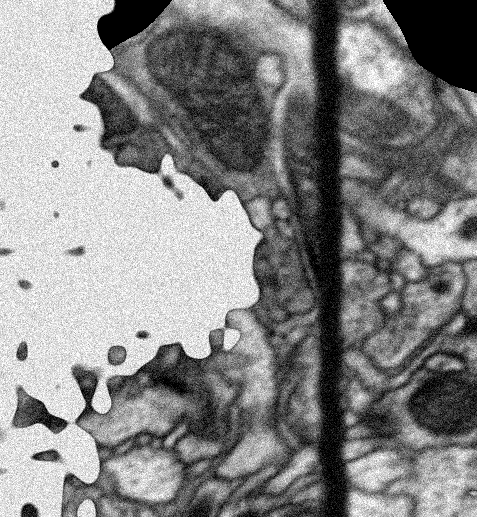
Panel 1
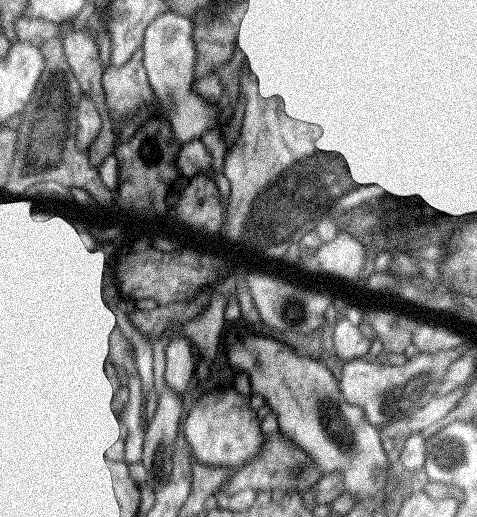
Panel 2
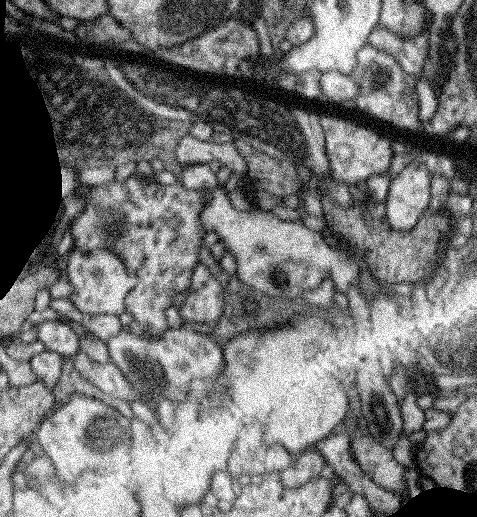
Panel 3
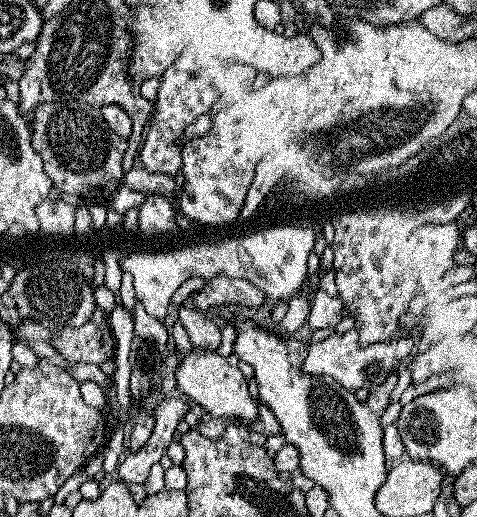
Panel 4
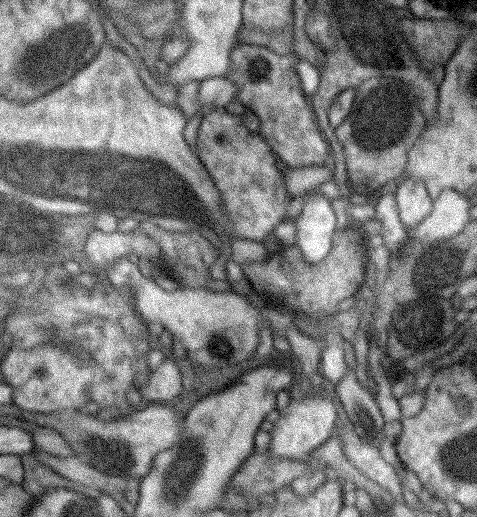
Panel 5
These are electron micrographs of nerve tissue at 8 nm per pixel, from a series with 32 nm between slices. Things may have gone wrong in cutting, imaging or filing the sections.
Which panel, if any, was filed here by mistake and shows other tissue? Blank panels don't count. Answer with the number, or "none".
none

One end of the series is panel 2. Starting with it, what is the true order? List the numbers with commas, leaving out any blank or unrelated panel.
2, 5, 3, 1, 4

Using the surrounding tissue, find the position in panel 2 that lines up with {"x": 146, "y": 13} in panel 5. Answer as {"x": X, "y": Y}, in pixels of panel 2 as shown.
{"x": 223, "y": 32}

